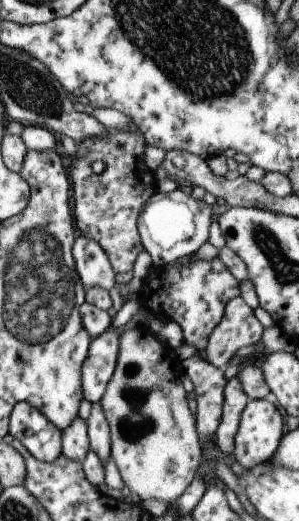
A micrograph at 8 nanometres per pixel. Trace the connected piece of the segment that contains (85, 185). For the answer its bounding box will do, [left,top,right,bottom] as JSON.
[71,130,156,271]

